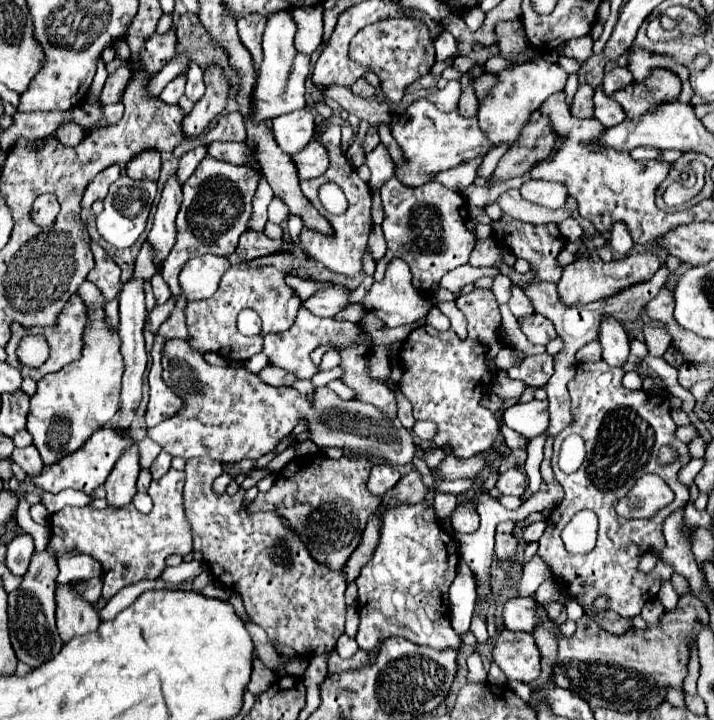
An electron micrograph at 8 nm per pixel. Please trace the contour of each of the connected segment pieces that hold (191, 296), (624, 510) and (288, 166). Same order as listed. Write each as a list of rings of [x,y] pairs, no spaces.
[[[203,255],[187,261],[179,275],[179,283],[183,287],[183,293],[187,295],[187,301],[211,297],[219,287],[221,275],[229,267],[229,261],[217,255]]]
[[[643,475],[639,483],[619,499],[619,513],[627,519],[647,519],[671,503],[673,491],[659,475]]]
[[[259,123],[259,125],[247,125],[247,139],[251,141],[257,141],[257,159],[261,163],[261,171],[267,179],[267,183],[271,185],[275,197],[279,197],[287,207],[289,207],[289,217],[291,215],[297,215],[301,217],[303,225],[313,229],[313,231],[319,231],[321,235],[331,235],[331,225],[327,223],[327,219],[323,215],[319,215],[319,211],[315,211],[315,207],[309,203],[309,199],[301,193],[299,189],[299,177],[297,177],[297,171],[295,171],[295,165],[291,161],[291,157],[283,151],[279,151],[279,145],[275,143],[273,139],[273,133],[271,129],[265,125],[265,123]]]

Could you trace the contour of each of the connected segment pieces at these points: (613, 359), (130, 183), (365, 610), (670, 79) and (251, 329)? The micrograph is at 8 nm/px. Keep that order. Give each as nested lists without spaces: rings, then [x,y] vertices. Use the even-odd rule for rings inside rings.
[[[605,317],[599,331],[599,343],[603,347],[603,361],[611,367],[623,367],[629,357],[629,337],[623,331],[623,325],[613,319]]]
[[[119,177],[111,187],[109,193],[105,197],[105,209],[97,215],[97,231],[99,235],[111,243],[117,249],[125,249],[131,247],[139,235],[143,233],[145,225],[147,225],[147,217],[153,205],[153,199],[157,195],[157,181],[151,179],[141,179],[141,181],[133,181],[131,177]]]
[[[425,503],[399,505],[383,513],[379,547],[375,549],[373,559],[363,567],[361,575],[355,581],[359,589],[359,617],[361,617],[357,643],[359,649],[371,655],[371,663],[375,663],[377,659],[379,645],[393,635],[403,635],[411,643],[427,645],[433,649],[457,651],[461,647],[461,639],[453,631],[449,621],[449,587],[457,575],[457,563],[459,563],[457,545],[447,533],[441,531],[439,523],[435,521],[433,507],[427,507]]]
[[[655,69],[651,71],[651,77],[645,81],[635,81],[629,87],[615,91],[613,99],[623,107],[625,115],[629,119],[637,119],[643,115],[651,105],[673,101],[681,93],[681,81],[675,73],[667,69]]]
[[[245,309],[239,313],[237,327],[239,327],[239,331],[241,331],[243,335],[259,335],[259,333],[261,333],[259,321],[253,321],[253,319],[249,321],[249,319],[247,319],[247,311],[245,311]]]

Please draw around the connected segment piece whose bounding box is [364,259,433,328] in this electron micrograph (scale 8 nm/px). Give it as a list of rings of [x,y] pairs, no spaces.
[[[391,259],[391,265],[387,265],[385,271],[385,279],[375,282],[364,298],[364,308],[377,315],[389,328],[415,323],[417,319],[425,317],[431,307],[433,301],[413,287],[411,269],[403,259]]]

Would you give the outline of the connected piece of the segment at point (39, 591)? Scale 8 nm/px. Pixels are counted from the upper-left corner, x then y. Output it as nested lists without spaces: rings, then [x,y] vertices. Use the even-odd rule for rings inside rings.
[[[35,551],[31,557],[31,565],[23,575],[21,585],[9,593],[9,635],[11,645],[19,661],[29,667],[39,667],[47,659],[55,657],[63,641],[55,627],[55,587],[57,587],[57,559],[49,551]],[[53,569],[53,571],[51,571]]]

